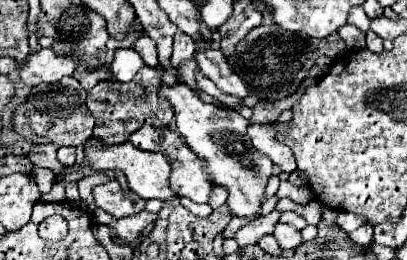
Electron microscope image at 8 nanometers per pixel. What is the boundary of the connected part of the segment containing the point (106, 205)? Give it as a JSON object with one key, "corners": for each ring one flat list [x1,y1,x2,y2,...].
{"corners":[[111,179,105,185,93,187,93,197,95,197,97,207,103,209,105,213,109,213,115,219,143,211,145,203,147,203,145,199,141,199,131,189,121,189,117,179]]}

